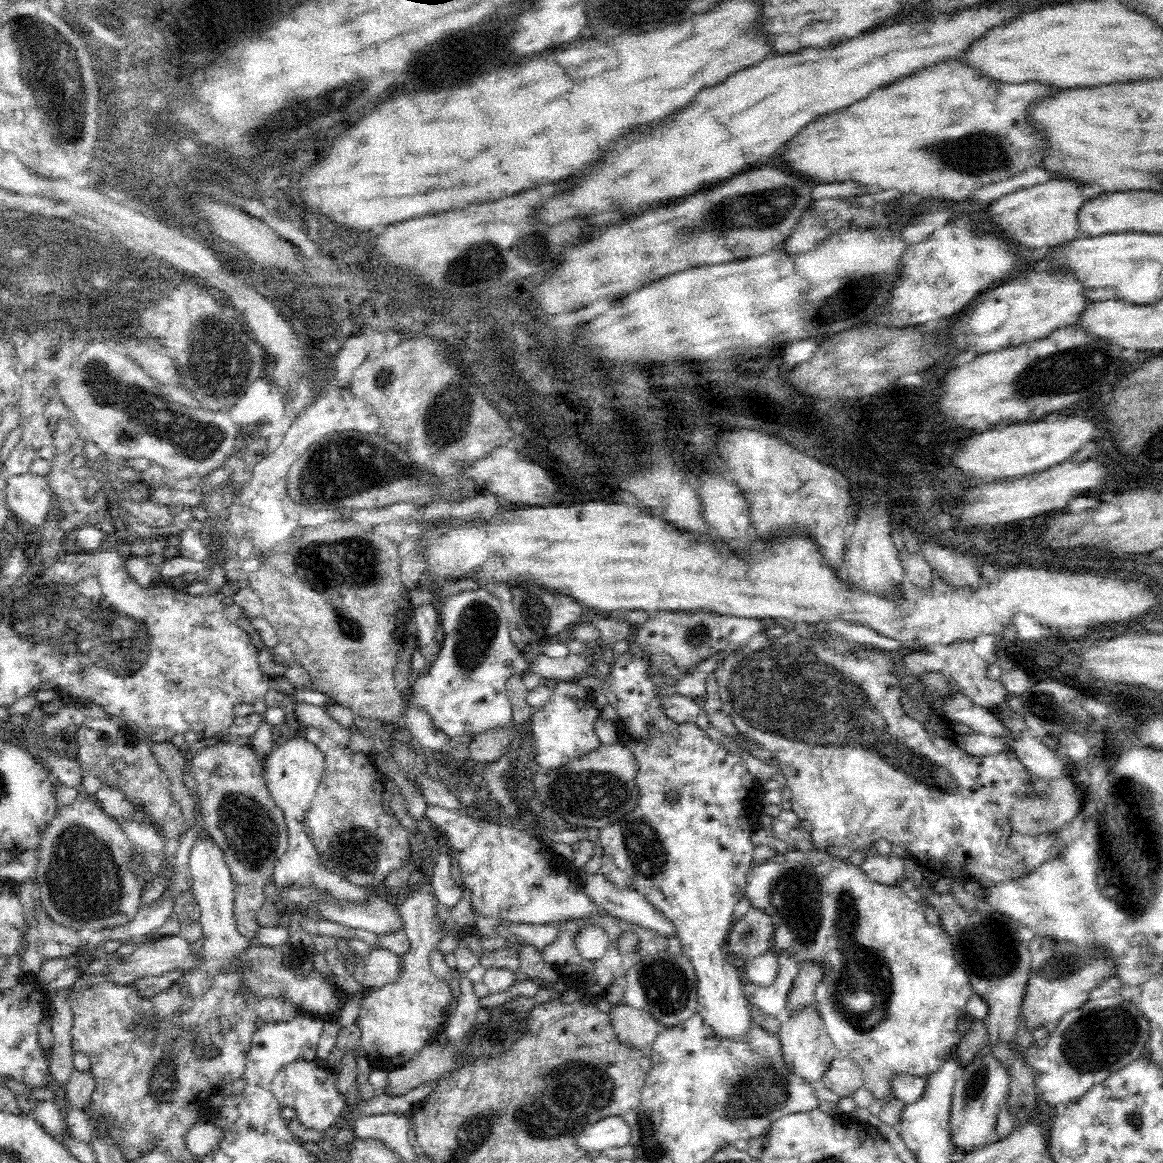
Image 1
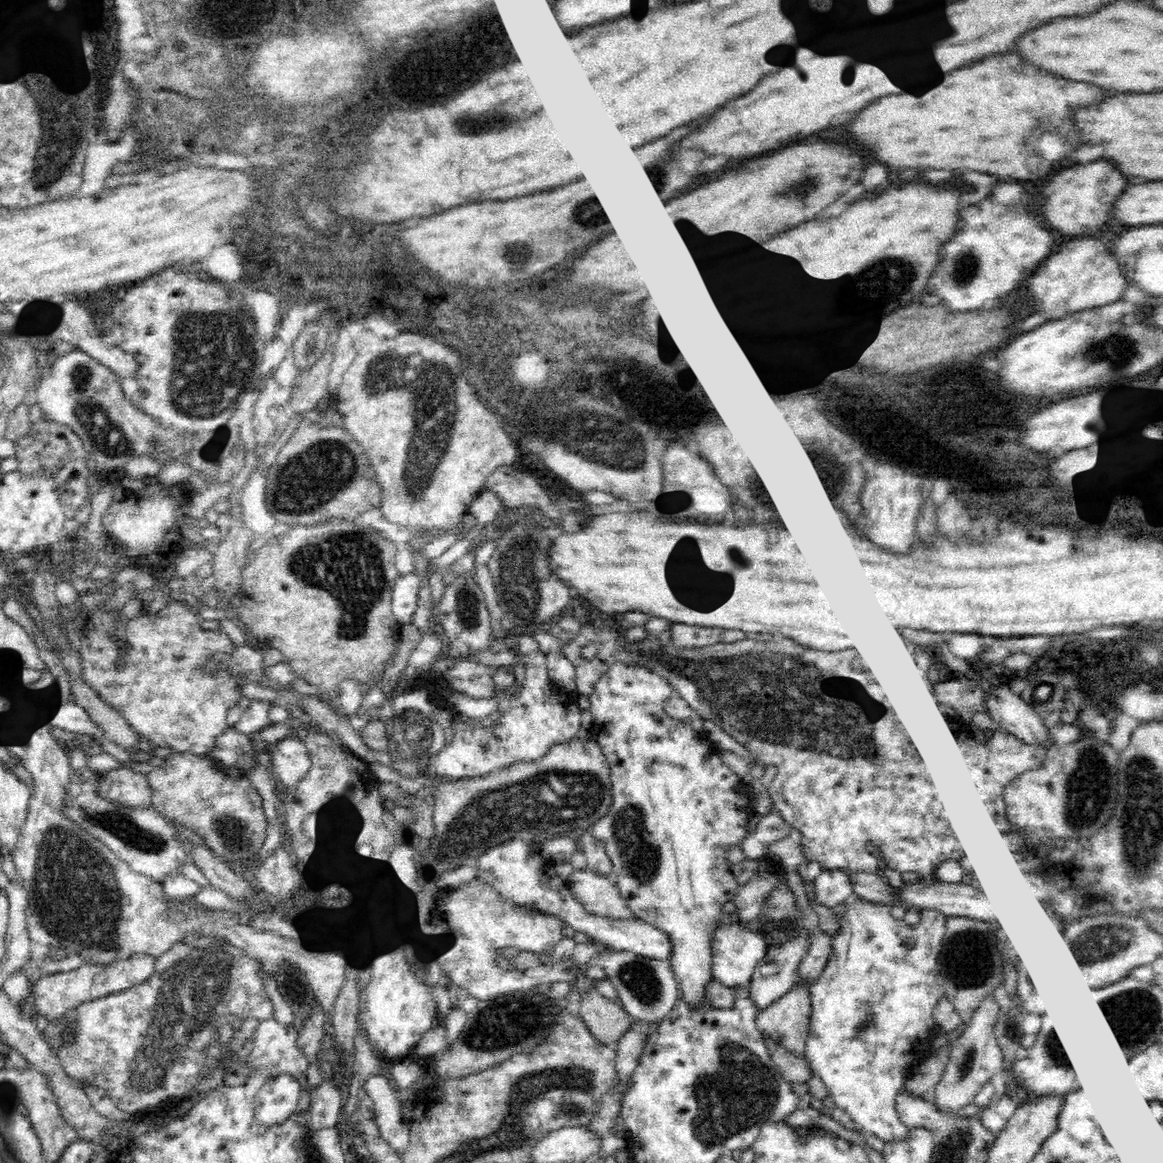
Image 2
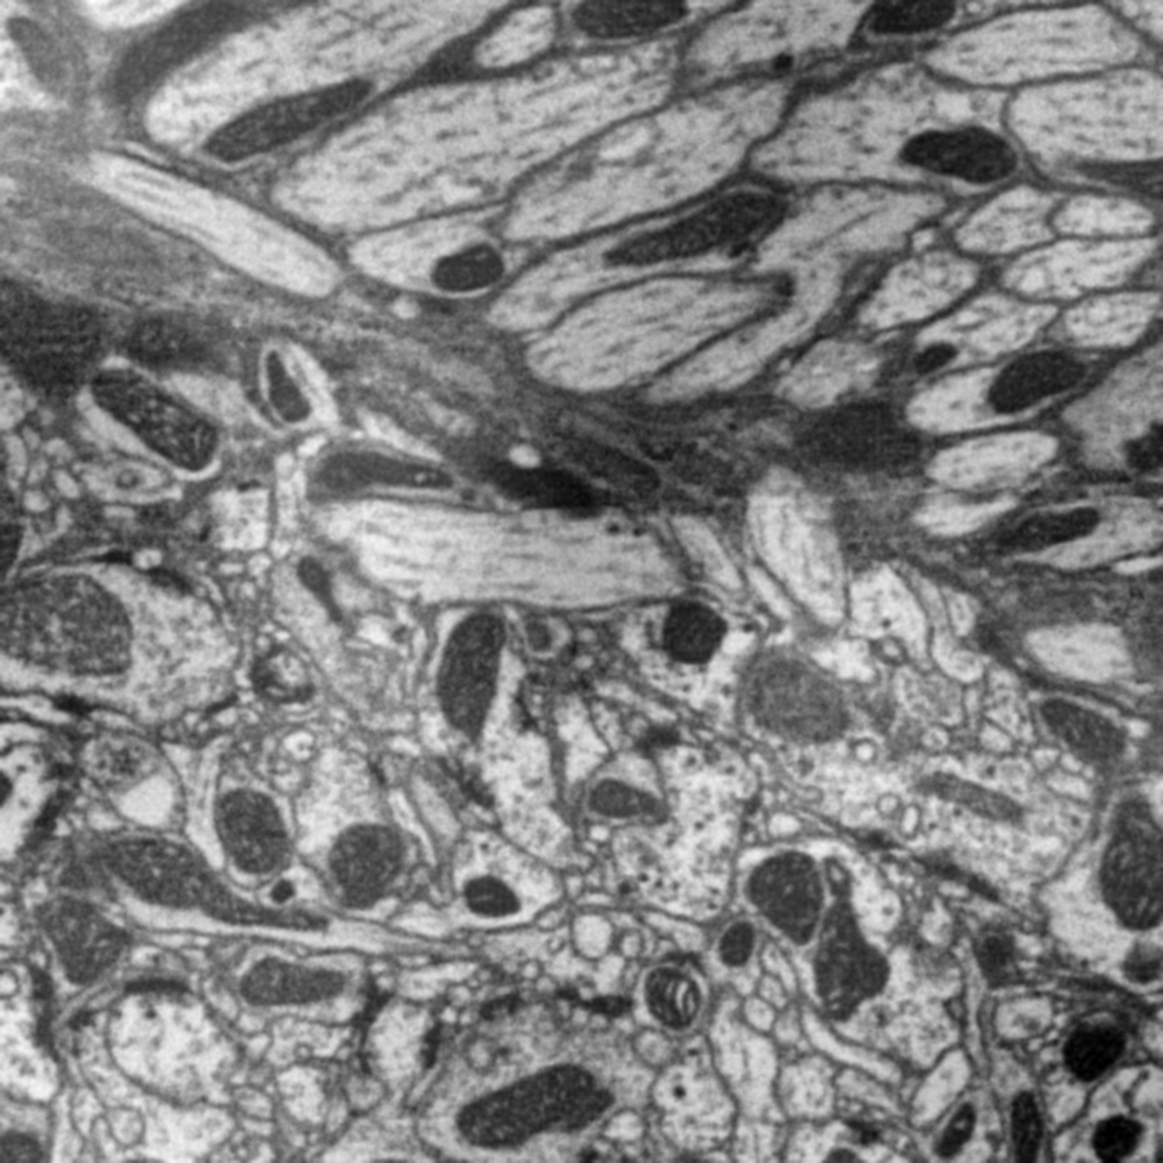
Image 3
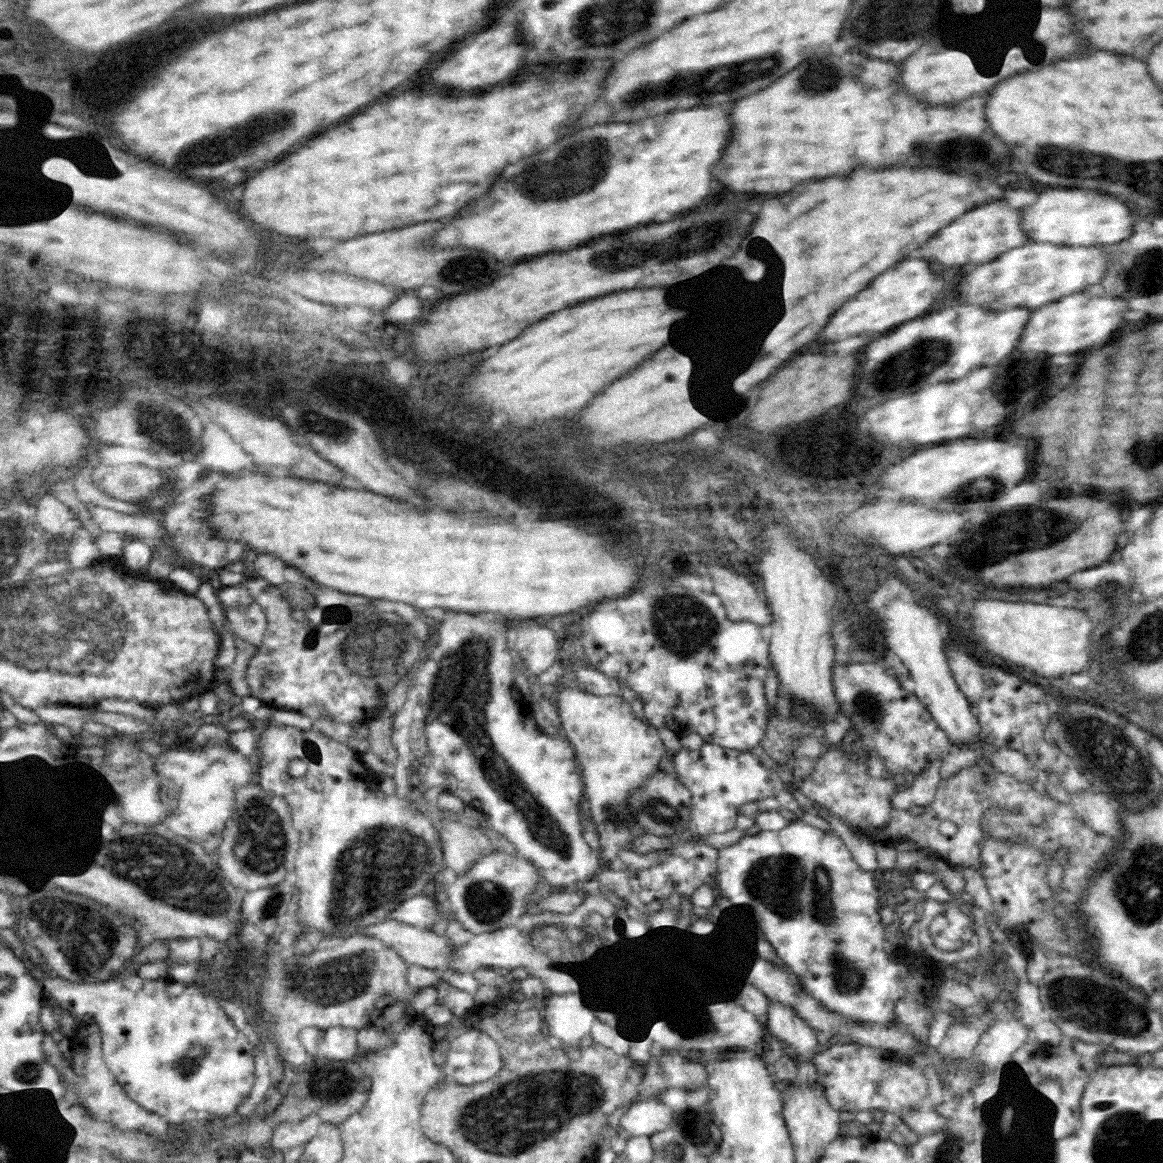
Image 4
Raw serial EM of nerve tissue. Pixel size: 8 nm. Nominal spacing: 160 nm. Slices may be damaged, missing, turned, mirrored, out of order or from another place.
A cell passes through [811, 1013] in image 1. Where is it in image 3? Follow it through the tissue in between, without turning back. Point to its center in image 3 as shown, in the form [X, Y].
[806, 1090]

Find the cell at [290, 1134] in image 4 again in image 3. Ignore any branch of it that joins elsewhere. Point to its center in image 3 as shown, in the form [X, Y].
[302, 1088]

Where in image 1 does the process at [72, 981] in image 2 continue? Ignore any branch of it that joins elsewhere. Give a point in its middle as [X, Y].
[161, 956]

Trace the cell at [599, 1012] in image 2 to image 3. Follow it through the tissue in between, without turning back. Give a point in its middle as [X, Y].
[654, 1047]

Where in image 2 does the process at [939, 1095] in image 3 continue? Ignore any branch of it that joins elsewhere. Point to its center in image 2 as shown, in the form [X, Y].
[908, 1162]

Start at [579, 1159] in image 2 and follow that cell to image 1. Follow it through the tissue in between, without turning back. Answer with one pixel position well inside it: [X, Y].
[612, 1133]

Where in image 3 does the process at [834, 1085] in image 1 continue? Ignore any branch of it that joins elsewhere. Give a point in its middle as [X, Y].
[852, 1084]

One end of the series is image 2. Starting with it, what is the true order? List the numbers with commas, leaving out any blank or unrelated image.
2, 1, 3, 4

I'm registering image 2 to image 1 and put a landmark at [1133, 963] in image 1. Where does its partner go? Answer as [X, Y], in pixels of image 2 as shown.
[1152, 952]

